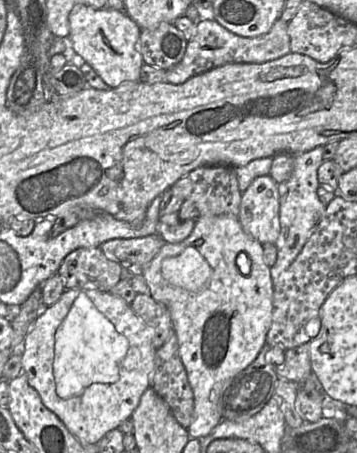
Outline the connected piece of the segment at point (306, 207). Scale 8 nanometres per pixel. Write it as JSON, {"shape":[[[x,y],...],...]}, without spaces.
{"shape":[[[322,146],[293,156],[294,168],[291,176],[277,185],[279,193],[280,231],[275,242],[277,249],[276,261],[270,267],[273,284],[278,281],[280,274],[288,268],[300,253],[326,207],[317,195],[317,188],[320,185],[317,178],[317,170],[324,160]]]}

